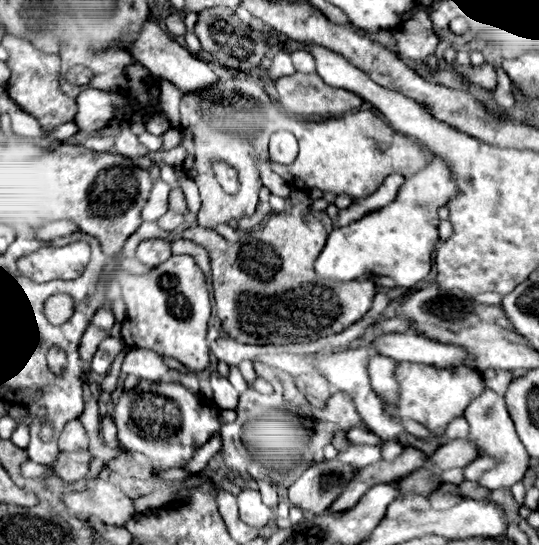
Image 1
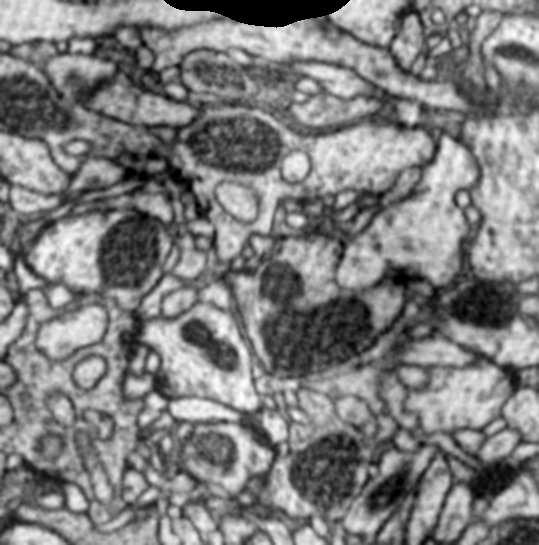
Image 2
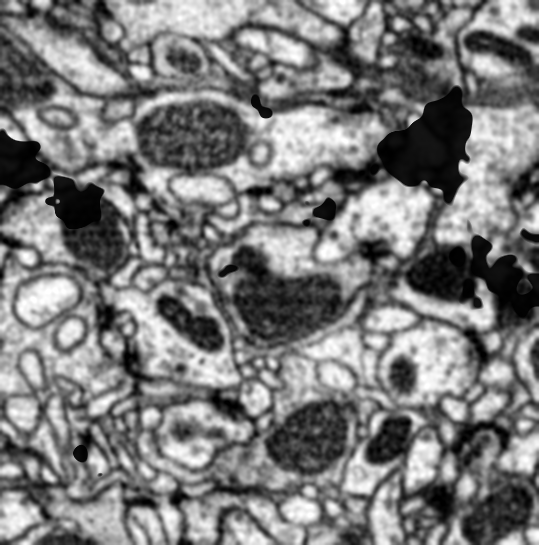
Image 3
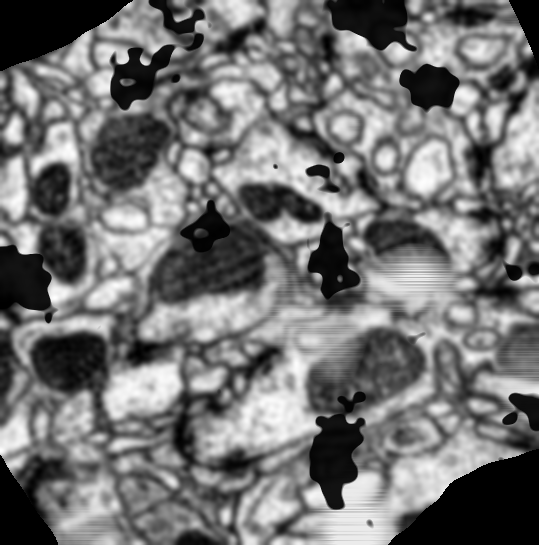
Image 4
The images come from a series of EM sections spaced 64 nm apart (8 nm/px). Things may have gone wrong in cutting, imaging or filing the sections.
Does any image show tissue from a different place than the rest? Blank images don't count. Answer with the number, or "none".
none

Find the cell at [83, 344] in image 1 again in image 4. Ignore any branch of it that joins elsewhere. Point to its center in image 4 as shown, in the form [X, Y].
[350, 166]

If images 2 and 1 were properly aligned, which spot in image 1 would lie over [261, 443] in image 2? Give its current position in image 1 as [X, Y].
[207, 408]

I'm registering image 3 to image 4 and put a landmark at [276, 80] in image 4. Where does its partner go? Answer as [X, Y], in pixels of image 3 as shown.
[142, 440]

